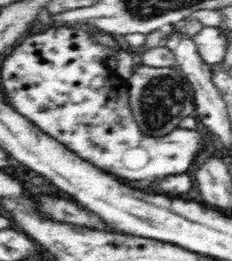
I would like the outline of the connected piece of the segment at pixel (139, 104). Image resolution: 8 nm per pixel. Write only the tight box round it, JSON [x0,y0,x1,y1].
[128,65,194,137]

